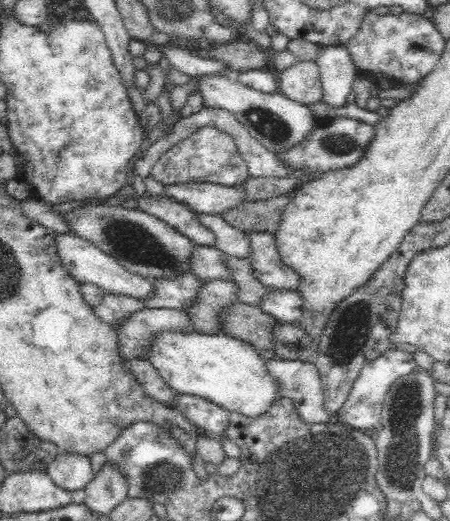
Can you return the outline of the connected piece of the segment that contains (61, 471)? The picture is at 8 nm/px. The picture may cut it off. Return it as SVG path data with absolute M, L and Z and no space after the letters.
M59 453L46 472L57 487L69 492L85 489L94 479L90 459L79 454Z

